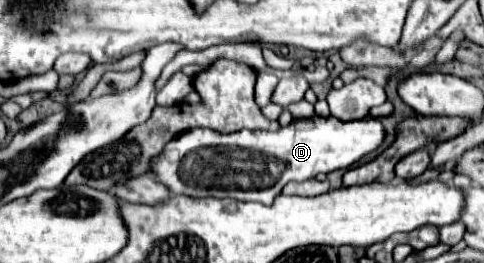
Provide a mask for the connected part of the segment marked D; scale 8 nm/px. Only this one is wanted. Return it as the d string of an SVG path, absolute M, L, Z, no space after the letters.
M310 117L310 119L292 119L290 125L276 131L250 131L242 129L236 133L216 133L212 129L190 129L178 133L174 141L166 145L158 157L154 157L154 177L158 183L166 185L172 195L190 195L190 197L230 197L236 201L258 201L270 205L282 187L290 181L306 181L318 173L330 173L336 169L348 169L352 163L360 161L364 155L374 151L384 141L384 127L376 119L360 121L338 121L336 117Z

